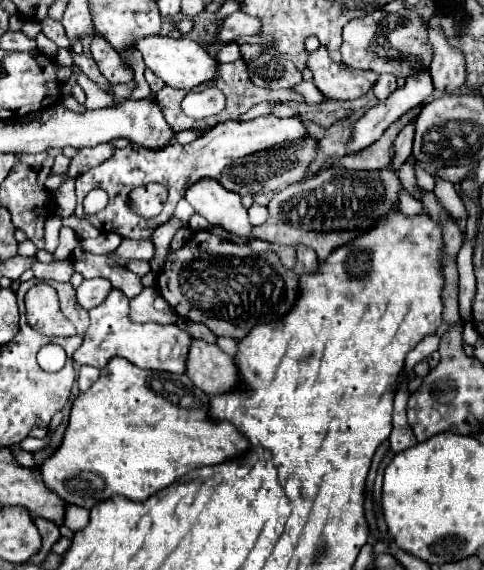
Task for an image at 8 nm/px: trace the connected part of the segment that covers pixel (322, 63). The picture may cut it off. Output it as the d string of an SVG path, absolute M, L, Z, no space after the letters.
M320 47L314 53L310 53L306 67L312 71L314 85L320 89L322 95L330 99L358 99L378 79L378 73L374 71L348 69L346 65L330 61L326 47Z

